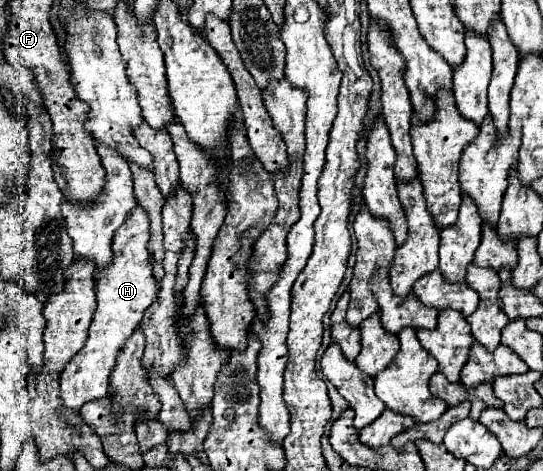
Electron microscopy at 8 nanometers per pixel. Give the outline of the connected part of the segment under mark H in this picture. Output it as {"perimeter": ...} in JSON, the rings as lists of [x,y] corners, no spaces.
{"perimeter":[[[136,207],[132,209],[132,215],[126,221],[128,223],[124,223],[114,235],[112,265],[96,275],[98,307],[90,323],[88,339],[60,375],[60,399],[64,401],[64,407],[76,413],[80,413],[84,403],[108,397],[108,379],[116,365],[116,357],[124,347],[124,343],[128,341],[128,337],[132,337],[132,333],[138,329],[144,311],[152,305],[158,293],[156,279],[152,277],[150,255],[146,249],[150,237],[148,215],[144,213],[142,207]]]}

